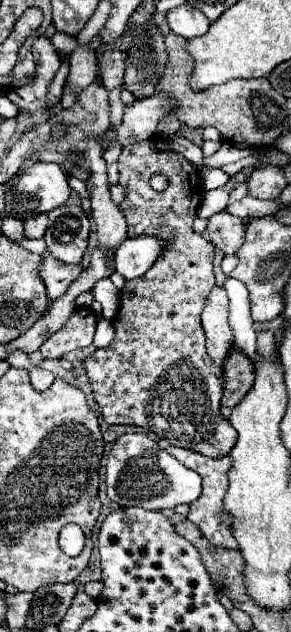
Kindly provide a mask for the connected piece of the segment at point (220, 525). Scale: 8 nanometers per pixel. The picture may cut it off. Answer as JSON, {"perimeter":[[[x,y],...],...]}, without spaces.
{"perimeter":[[[159,440],[159,446],[161,448],[167,448],[177,460],[181,460],[185,466],[193,468],[203,478],[203,494],[191,504],[191,510],[187,514],[187,520],[193,522],[213,546],[219,546],[219,548],[237,548],[235,538],[231,536],[231,518],[223,512],[223,496],[227,492],[227,472],[231,468],[231,458],[229,456],[219,458],[219,460],[205,458],[205,456],[199,456],[197,452],[191,452],[191,450],[173,448],[167,440]]]}

